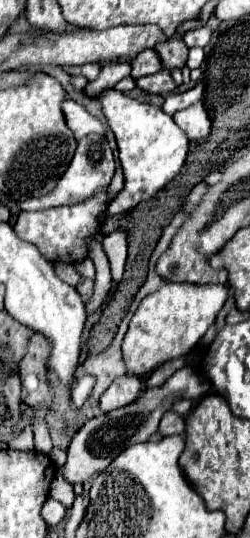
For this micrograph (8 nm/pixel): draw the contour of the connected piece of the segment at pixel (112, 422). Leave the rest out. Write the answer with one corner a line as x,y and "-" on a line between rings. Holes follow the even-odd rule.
184,366
176,374
172,374
162,386
146,388
140,392
140,396
124,408
118,408
108,414
94,416
88,420
72,438
70,448
68,448
68,460
62,466
62,476
66,482
76,484
92,478
94,474
102,472
124,448
138,444
138,442
148,442
148,438
158,432
160,418
164,412
168,412
176,402
180,400
198,400
210,390
210,382
204,378
204,374
192,366
-
202,376
202,378
200,378

